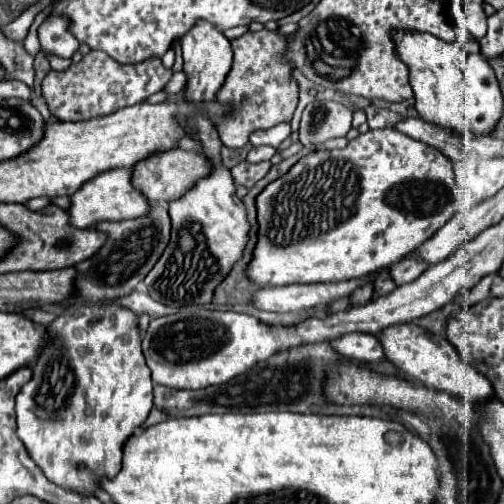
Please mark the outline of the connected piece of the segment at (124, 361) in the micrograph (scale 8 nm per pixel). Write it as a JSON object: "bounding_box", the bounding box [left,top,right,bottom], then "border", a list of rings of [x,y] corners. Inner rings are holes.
{"bounding_box":[16,304,152,492],"border":[[[72,304],[72,306],[66,306],[64,312],[60,316],[56,316],[54,322],[50,322],[46,326],[46,342],[42,344],[40,348],[40,354],[36,356],[34,364],[32,364],[32,378],[30,382],[26,382],[18,396],[16,396],[16,416],[18,416],[18,436],[20,440],[24,442],[24,446],[28,448],[30,456],[34,458],[34,462],[38,462],[38,466],[42,466],[44,474],[48,476],[48,480],[52,480],[54,484],[60,484],[62,488],[70,488],[70,490],[76,490],[76,492],[94,492],[98,488],[98,480],[102,476],[116,476],[120,472],[120,460],[122,460],[122,446],[124,442],[134,434],[134,430],[138,426],[144,424],[144,420],[148,418],[150,414],[150,408],[152,408],[152,380],[150,380],[150,370],[144,362],[144,354],[142,354],[142,348],[140,348],[140,342],[142,342],[142,332],[136,324],[136,314],[122,306],[122,304]],[[76,464],[86,464],[84,470],[76,468]]]}

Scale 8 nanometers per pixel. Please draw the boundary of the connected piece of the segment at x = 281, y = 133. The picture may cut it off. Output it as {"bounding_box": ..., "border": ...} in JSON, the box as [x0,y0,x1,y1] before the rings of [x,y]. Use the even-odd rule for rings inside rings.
{"bounding_box":[250,122,292,148],"border":[[[282,122],[267,130],[258,130],[250,134],[250,144],[260,146],[260,144],[270,144],[278,148],[282,142],[292,133],[290,122]]]}

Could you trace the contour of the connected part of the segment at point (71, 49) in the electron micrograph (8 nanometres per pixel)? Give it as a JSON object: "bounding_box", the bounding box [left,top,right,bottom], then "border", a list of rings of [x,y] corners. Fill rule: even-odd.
{"bounding_box":[38,18,78,58],"border":[[[50,18],[38,28],[38,38],[42,46],[42,54],[54,54],[58,58],[72,58],[78,50],[76,38],[68,32],[66,18]]]}

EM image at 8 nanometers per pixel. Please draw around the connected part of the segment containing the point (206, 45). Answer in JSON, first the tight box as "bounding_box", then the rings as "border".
{"bounding_box":[180,22,232,104],"border":[[[196,22],[196,26],[180,40],[182,42],[182,56],[184,56],[184,74],[188,78],[184,88],[184,102],[200,104],[216,100],[216,92],[222,88],[230,66],[232,66],[232,46],[230,40],[216,30],[216,26],[208,22]]]}

